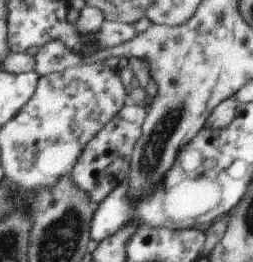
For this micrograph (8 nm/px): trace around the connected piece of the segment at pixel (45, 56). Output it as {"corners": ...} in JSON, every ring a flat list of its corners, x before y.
{"corners":[[50,41,39,47,34,55,35,71,40,76,62,72,81,62,81,58,60,41]]}

